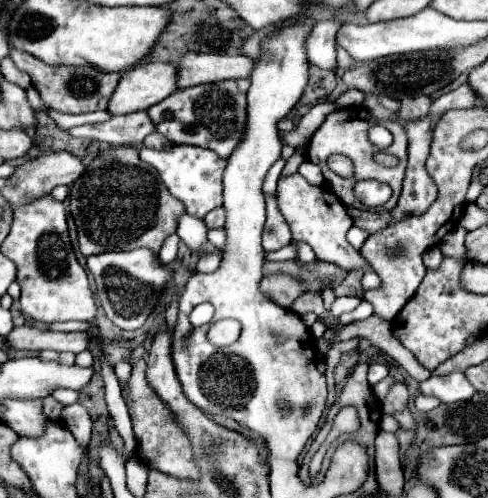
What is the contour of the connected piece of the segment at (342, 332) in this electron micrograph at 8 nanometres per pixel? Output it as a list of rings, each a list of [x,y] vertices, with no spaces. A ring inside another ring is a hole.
[[[369,317],[365,321],[357,321],[357,323],[349,323],[349,325],[343,325],[337,333],[339,341],[345,341],[345,339],[351,339],[351,337],[361,337],[361,339],[367,339],[373,347],[377,347],[379,351],[387,353],[389,357],[393,357],[415,381],[425,381],[431,371],[427,371],[423,365],[419,365],[417,357],[407,351],[391,333],[391,323],[381,319],[381,317]]]

